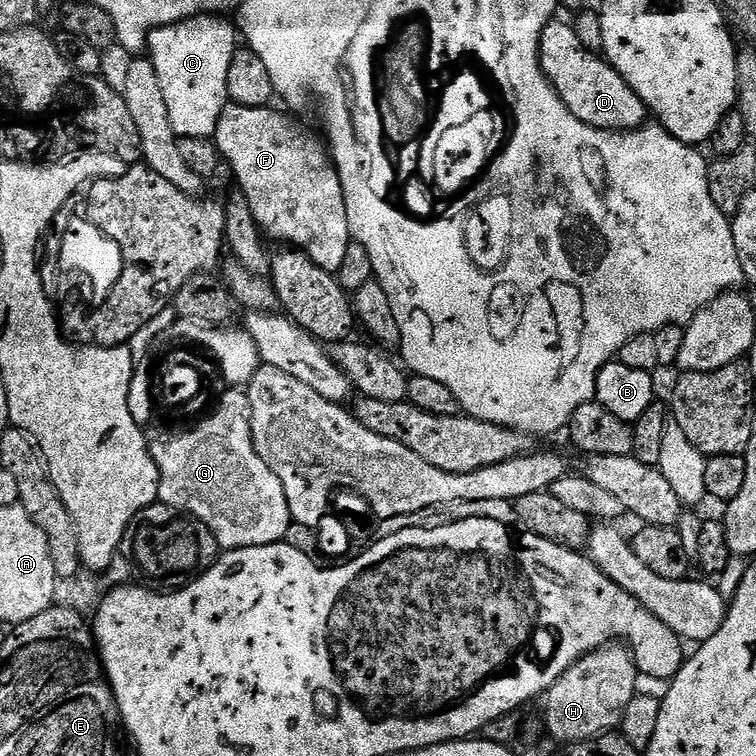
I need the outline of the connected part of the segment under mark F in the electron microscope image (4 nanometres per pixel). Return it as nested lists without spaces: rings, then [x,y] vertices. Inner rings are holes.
[[[232,104],[225,108],[224,113],[220,116],[220,121],[216,126],[216,135],[214,141],[216,148],[222,157],[225,165],[229,164],[232,167],[232,172],[236,175],[239,191],[244,193],[246,202],[250,202],[250,210],[254,214],[254,218],[258,222],[261,233],[269,241],[281,240],[281,245],[291,246],[293,249],[305,252],[310,259],[318,266],[322,266],[322,270],[336,274],[339,273],[339,268],[343,266],[348,260],[348,247],[353,247],[354,241],[352,239],[352,231],[348,225],[348,215],[346,214],[346,198],[342,190],[342,182],[340,181],[340,173],[337,171],[335,163],[326,151],[325,145],[320,144],[307,132],[304,128],[299,128],[294,121],[288,116],[283,116],[280,112],[275,112],[275,107],[269,106],[266,108],[247,108],[241,104]]]

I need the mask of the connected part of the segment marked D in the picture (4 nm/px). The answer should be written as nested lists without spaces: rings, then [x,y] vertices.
[[[554,18],[542,30],[540,68],[570,114],[574,114],[574,118],[583,124],[602,132],[630,132],[634,128],[645,127],[647,120],[644,119],[649,119],[650,113],[642,98],[634,94],[622,74],[618,74],[618,70],[614,70],[607,59],[586,51],[571,23],[563,24],[560,18]]]

